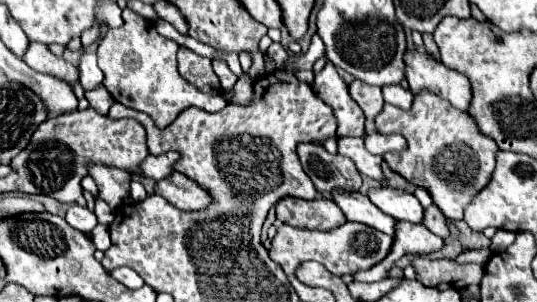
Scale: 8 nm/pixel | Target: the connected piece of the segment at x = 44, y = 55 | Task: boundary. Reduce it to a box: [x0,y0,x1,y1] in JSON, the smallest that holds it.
[23,42,79,84]

